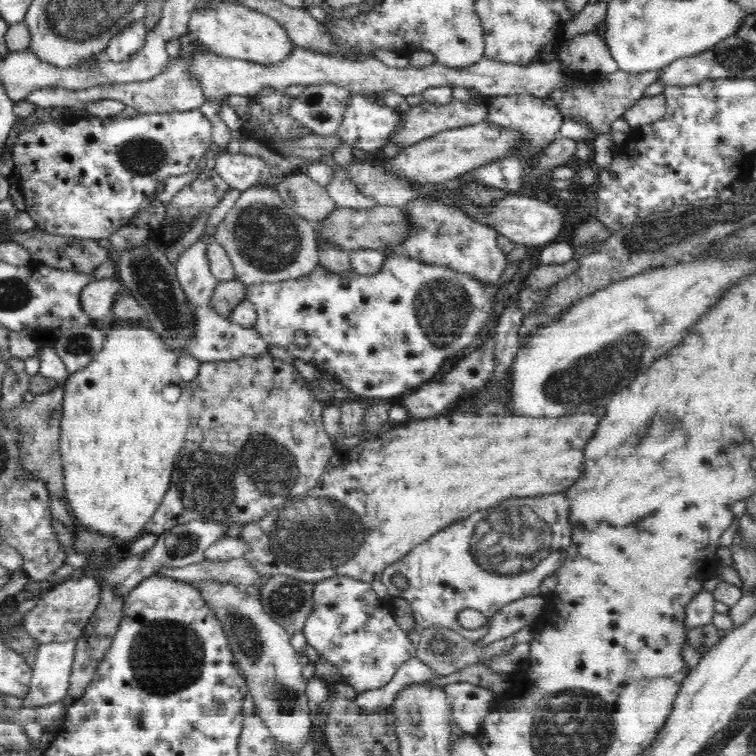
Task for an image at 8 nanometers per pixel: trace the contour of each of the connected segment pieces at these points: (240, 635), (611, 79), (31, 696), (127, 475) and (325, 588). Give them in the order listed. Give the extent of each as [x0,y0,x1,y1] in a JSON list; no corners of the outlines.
[[197,580,313,752],[549,68,663,144],[22,642,75,708],[59,323,189,544],[303,576,417,693]]

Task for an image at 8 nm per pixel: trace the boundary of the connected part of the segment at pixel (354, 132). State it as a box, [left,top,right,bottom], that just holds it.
[336,92,402,153]

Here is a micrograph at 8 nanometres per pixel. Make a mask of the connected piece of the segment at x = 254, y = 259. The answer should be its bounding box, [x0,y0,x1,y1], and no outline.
[213,184,319,285]

